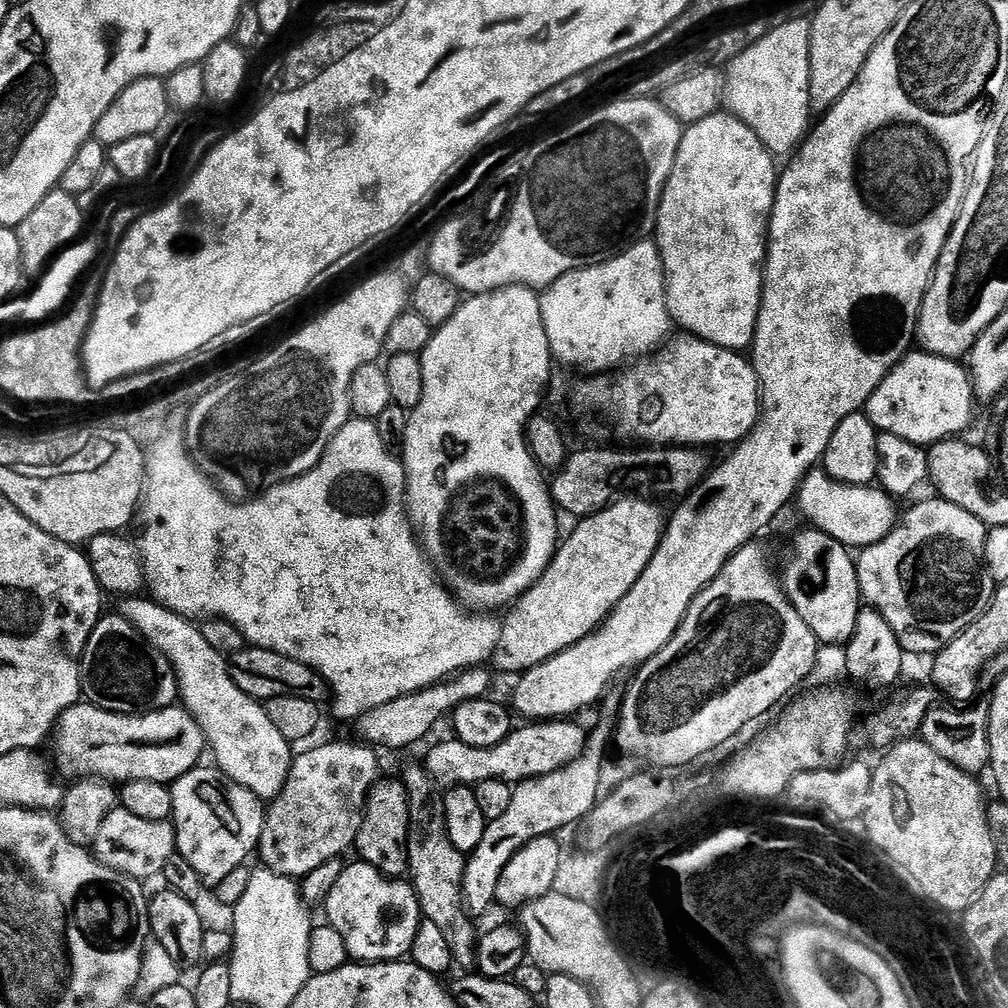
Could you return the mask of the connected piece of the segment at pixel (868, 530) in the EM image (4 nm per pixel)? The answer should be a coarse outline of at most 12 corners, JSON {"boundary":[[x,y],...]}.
{"boundary":[[805,473],[795,507],[811,527],[859,550],[892,532],[893,497]]}

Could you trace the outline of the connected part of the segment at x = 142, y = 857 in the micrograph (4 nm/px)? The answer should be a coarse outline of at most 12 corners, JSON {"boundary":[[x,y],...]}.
{"boundary":[[117,806],[94,842],[100,861],[135,880],[159,877],[176,830]]}

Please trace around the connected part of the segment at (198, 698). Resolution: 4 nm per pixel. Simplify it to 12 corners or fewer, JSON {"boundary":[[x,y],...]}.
{"boundary":[[147,595],[122,614],[172,663],[215,767],[261,801],[293,745],[200,624]]}

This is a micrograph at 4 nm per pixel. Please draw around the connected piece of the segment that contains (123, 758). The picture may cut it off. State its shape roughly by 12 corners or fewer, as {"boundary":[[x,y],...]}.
{"boundary":[[78,702],[54,741],[77,777],[171,785],[188,764],[160,764],[180,706],[129,714]]}

